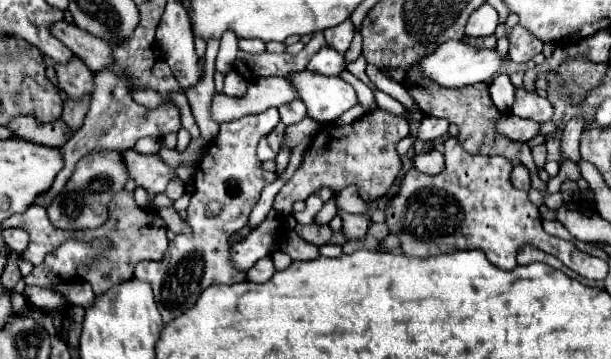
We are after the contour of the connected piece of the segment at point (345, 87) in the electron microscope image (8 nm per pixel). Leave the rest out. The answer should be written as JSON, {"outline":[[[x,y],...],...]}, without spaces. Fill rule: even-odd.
{"outline":[[[303,70],[289,78],[295,80],[307,114],[317,122],[333,122],[359,102],[355,88],[339,76],[321,76]]]}

